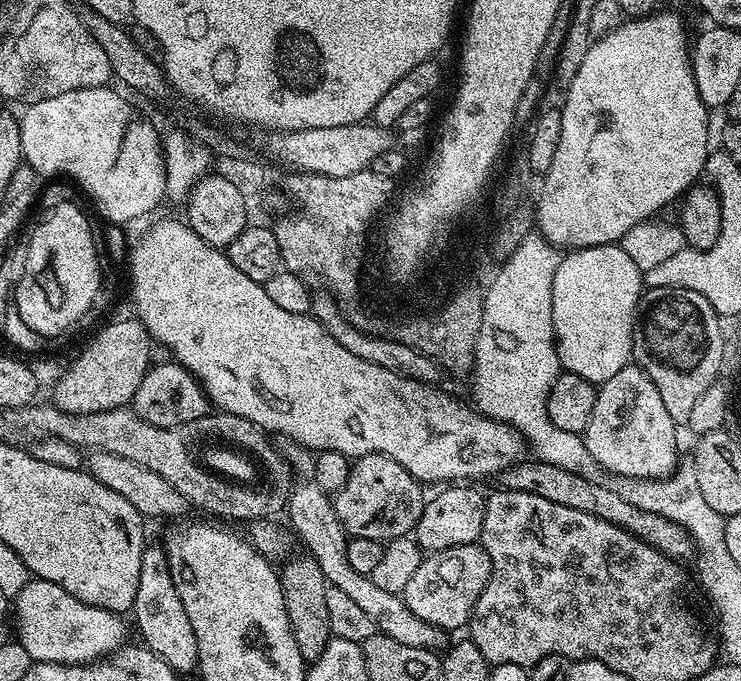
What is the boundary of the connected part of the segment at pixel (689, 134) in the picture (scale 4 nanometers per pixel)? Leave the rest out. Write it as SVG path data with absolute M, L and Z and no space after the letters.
M656 10L651 15L625 19L612 32L599 37L589 47L586 58L582 58L582 66L578 66L578 74L574 74L573 82L567 88L562 103L562 138L558 142L558 150L554 150L554 162L550 162L550 170L543 173L541 201L535 210L535 227L539 235L555 244L557 249L593 248L599 244L615 244L624 237L634 225L641 220L655 217L659 208L667 206L671 200L679 201L689 188L697 183L705 171L705 164L710 153L708 146L709 108L699 96L695 76L692 73L692 57L690 55L690 38L684 29L684 20L676 12Z

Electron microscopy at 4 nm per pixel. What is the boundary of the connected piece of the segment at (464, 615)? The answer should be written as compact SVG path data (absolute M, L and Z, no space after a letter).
M479 543L433 552L423 557L418 570L406 583L402 595L406 606L410 606L418 618L439 624L445 630L463 629L472 619L472 608L490 578L491 569L490 558Z

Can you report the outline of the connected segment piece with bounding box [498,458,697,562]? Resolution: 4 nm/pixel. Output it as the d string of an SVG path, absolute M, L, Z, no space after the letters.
M535 458L503 468L498 474L499 480L499 487L505 492L538 494L538 498L558 502L558 506L570 506L570 510L582 510L582 514L594 514L594 518L614 522L614 526L622 526L628 532L635 534L642 542L654 546L659 552L669 556L671 560L688 562L691 556L697 555L696 544L690 538L690 534L682 530L682 526L658 514L650 514L648 510L638 510L638 506L628 501L623 491L615 492L614 489L607 488L600 480L582 478L582 474L562 470L562 466L545 464Z

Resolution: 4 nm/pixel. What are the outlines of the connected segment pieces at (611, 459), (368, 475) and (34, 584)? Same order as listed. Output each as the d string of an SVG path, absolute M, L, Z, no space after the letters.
M630 362L622 370L618 370L614 378L599 385L594 414L590 414L588 428L582 435L594 462L605 473L629 476L629 481L639 482L662 481L676 471L676 432L678 425L666 411L666 402L662 402L658 386L650 382L650 378L640 367Z
M369 452L352 464L350 478L340 492L335 493L336 513L349 537L370 538L389 542L407 537L422 518L426 495L421 481L413 478L394 458Z
M39 578L29 579L22 590L14 598L14 632L18 635L18 643L30 654L34 662L41 664L86 664L97 658L107 658L125 643L123 615L111 612L105 608L90 606L74 594L62 590L49 580Z

